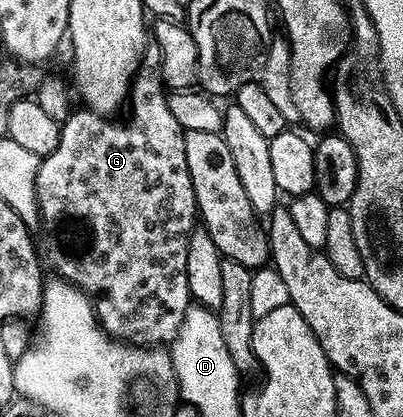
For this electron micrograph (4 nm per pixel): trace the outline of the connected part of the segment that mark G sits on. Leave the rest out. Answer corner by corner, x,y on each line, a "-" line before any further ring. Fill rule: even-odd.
157,40
149,43
148,49
142,55
139,69
132,83
132,102
134,107
130,110
130,119
127,122
113,122
113,117
99,112
94,108
75,109
61,123
60,140
51,154
45,155
38,166
38,175
34,178
34,190
38,193
38,214
42,217
42,231
36,234
36,250
41,261
47,267
51,266
53,273
60,279
66,279
73,284
83,295
94,297
93,309
102,330
111,338
126,343
134,343
139,348
158,348
163,344
170,344
177,335
187,307
191,303
190,289
186,279
186,241
190,239
191,230
195,229
196,222
196,195
194,193
195,179
190,176
188,156
186,155
186,134
178,117
174,115
173,105
166,102
166,94
162,91
164,78
154,69
162,66
162,53

